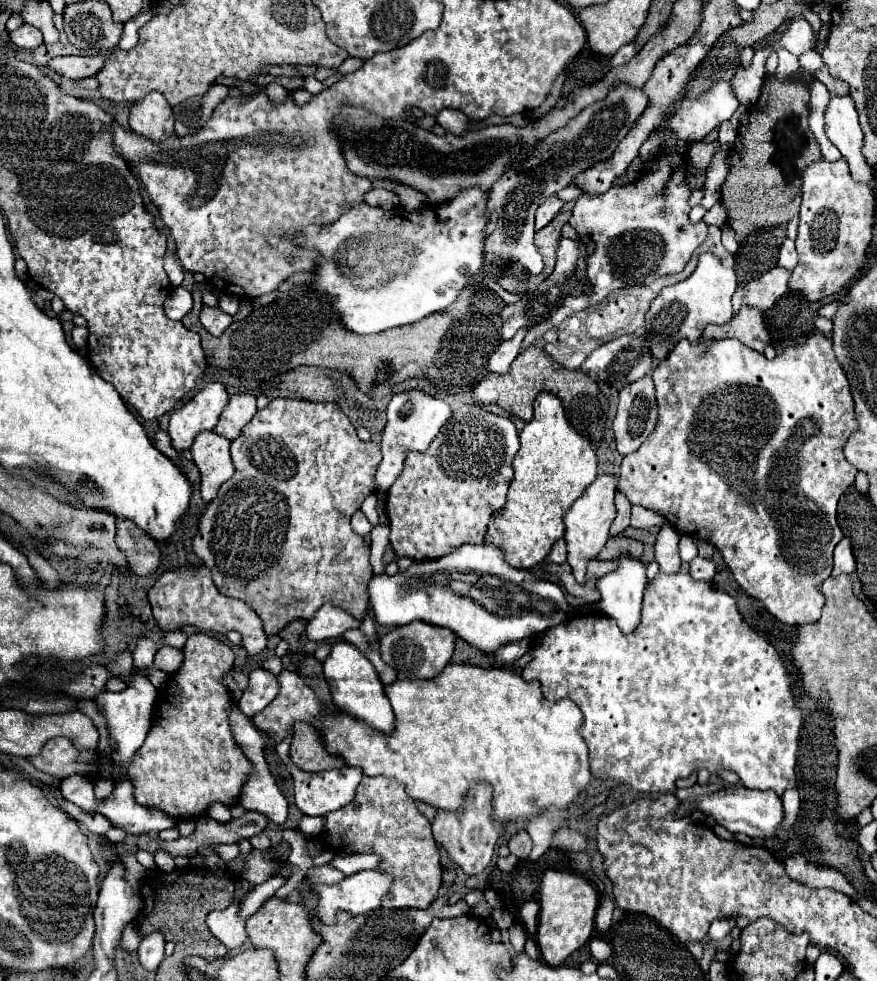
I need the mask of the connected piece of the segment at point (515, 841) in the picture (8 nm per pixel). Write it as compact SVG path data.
M524 828L518 830L516 834L510 836L508 848L510 848L510 854L516 856L518 860L528 858L528 854L530 854L530 850L532 850L532 838L530 838L530 834L528 834Z

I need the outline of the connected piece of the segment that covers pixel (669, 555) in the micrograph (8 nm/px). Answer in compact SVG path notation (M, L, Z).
M668 524L660 526L658 530L658 540L656 540L656 562L660 564L662 572L676 572L682 564L678 556L678 540L680 536L668 528Z

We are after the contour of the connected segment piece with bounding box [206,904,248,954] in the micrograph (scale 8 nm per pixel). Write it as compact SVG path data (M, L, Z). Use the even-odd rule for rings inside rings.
M232 904L226 910L210 912L206 916L206 926L228 948L228 954L244 946L244 942L248 940L248 934L244 930L244 920L238 920L236 912L238 912L238 904Z

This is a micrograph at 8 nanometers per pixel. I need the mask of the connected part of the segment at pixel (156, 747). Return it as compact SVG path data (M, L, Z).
M204 632L188 636L182 652L184 662L180 670L170 676L168 692L162 688L158 694L156 718L148 732L148 740L126 768L110 756L102 756L100 764L96 760L84 762L68 738L52 738L52 744L44 744L38 756L26 760L58 780L74 774L90 780L130 780L138 804L156 808L176 822L196 820L216 802L228 808L236 806L240 802L242 786L254 772L254 764L236 744L228 718L234 702L232 692L224 686L222 678L234 666L234 652L226 642Z

